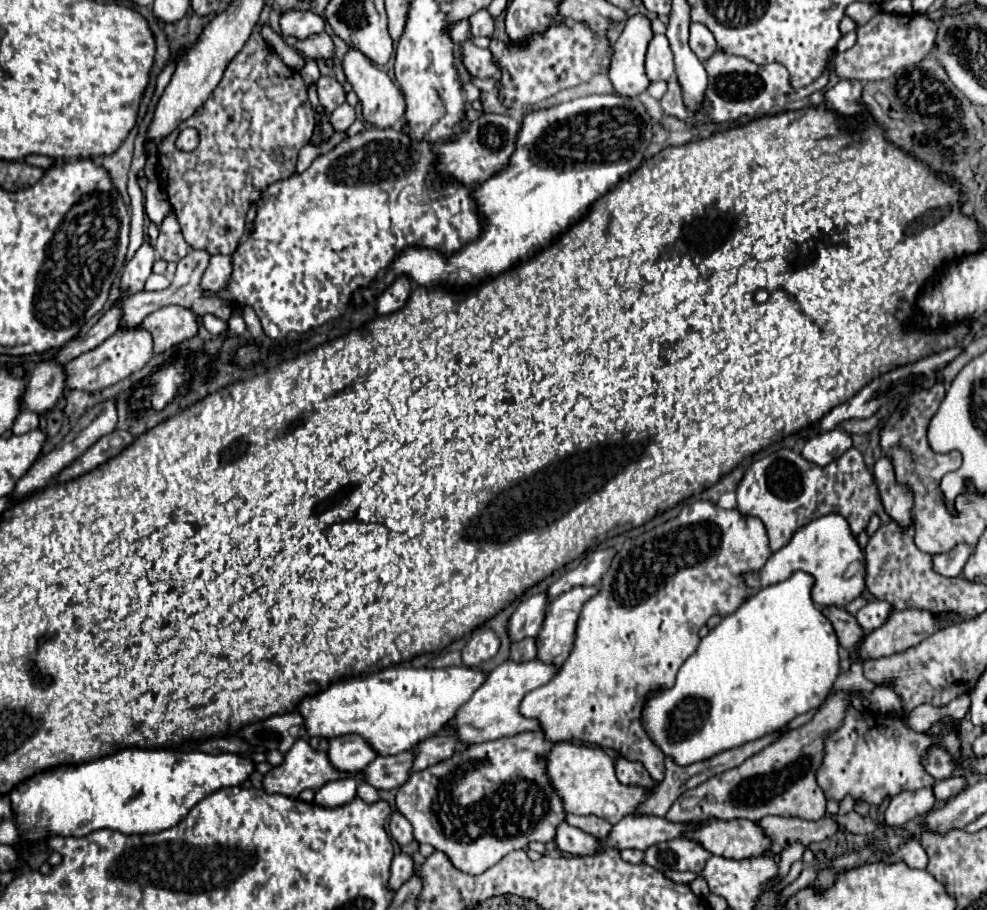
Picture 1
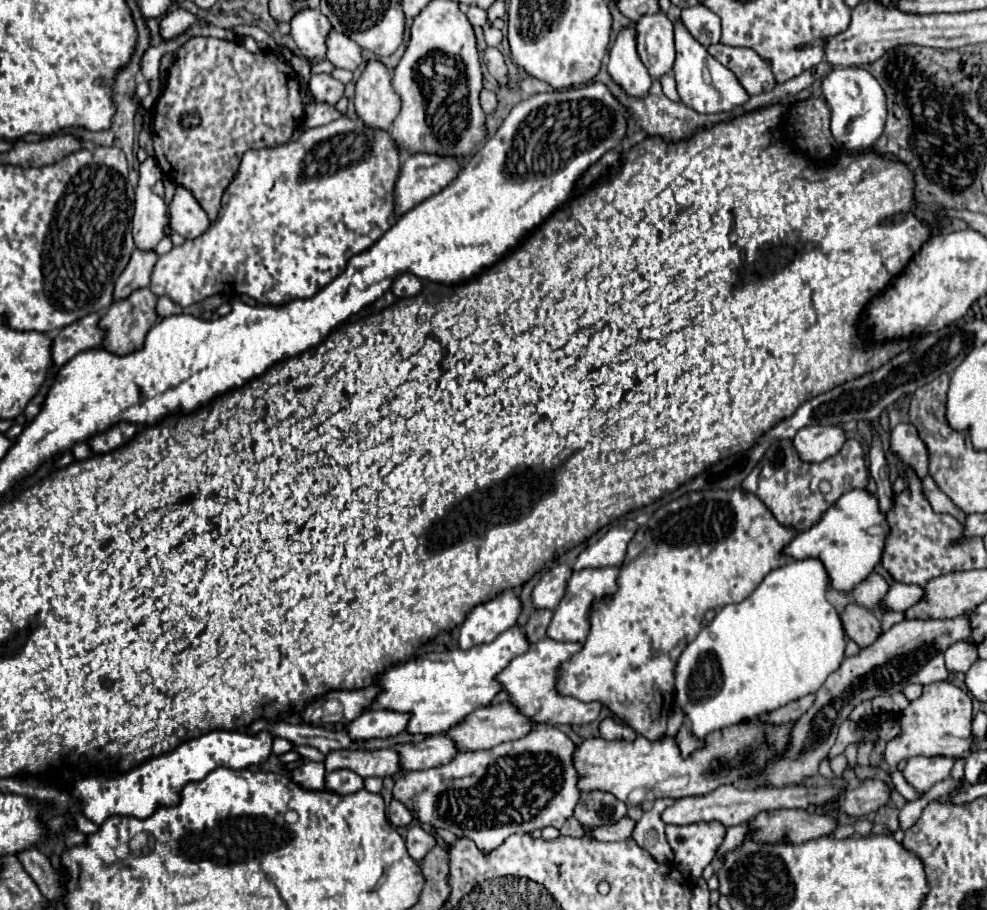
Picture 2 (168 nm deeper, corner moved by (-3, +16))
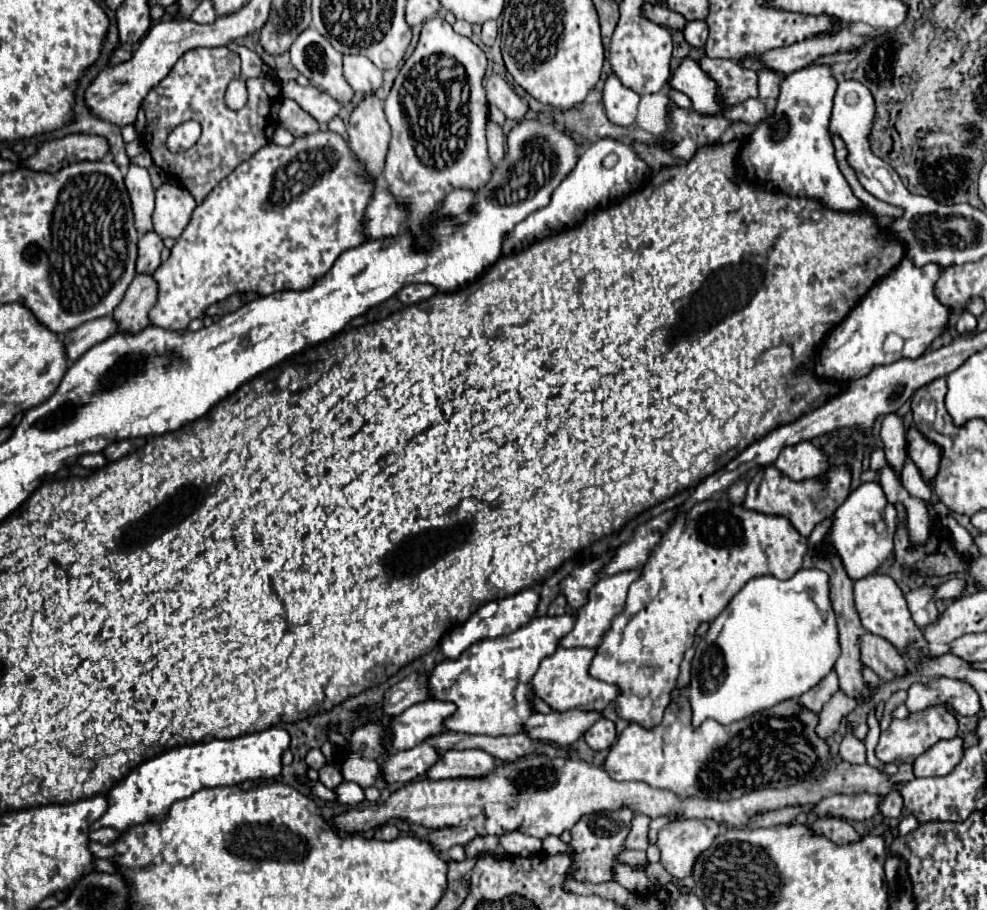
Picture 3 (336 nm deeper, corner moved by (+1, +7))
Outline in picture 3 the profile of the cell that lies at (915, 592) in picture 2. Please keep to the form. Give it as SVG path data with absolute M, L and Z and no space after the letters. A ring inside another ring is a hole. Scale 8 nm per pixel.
M951 577L951 579L945 581L941 587L937 587L937 591L935 591L935 601L937 601L937 599L955 599L955 597L959 597L959 595L963 593L963 589L965 589L965 581L961 581L961 579L957 579L957 577Z

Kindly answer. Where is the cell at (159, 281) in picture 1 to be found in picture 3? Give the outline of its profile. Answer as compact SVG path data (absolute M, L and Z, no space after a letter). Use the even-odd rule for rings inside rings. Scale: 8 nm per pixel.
M333 131L297 137L289 147L265 145L207 195L193 211L187 229L171 249L171 257L153 273L159 297L149 311L151 323L163 329L187 329L191 319L203 317L209 305L233 293L269 295L277 293L277 289L309 289L317 277L329 273L333 261L345 249L355 249L369 241L363 217L373 193L373 177L353 155L347 141Z

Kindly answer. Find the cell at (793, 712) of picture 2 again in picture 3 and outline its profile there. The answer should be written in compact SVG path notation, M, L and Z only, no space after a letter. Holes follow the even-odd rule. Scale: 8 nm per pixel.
M835 671L829 673L819 685L815 685L813 689L809 689L807 693L803 693L799 697L799 705L801 707L807 707L809 711L813 713L819 713L823 709L823 705L831 699L831 695L839 689L839 681L837 681L837 675Z

